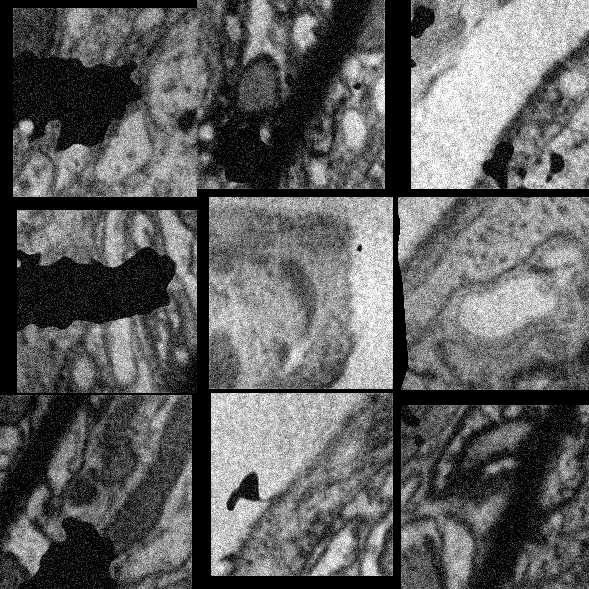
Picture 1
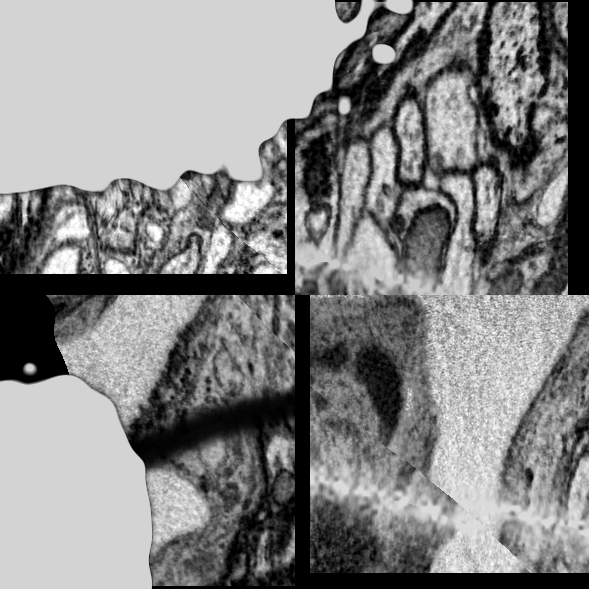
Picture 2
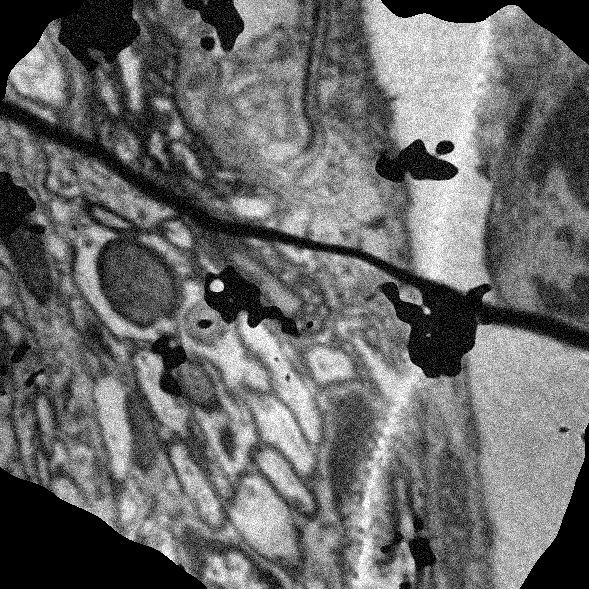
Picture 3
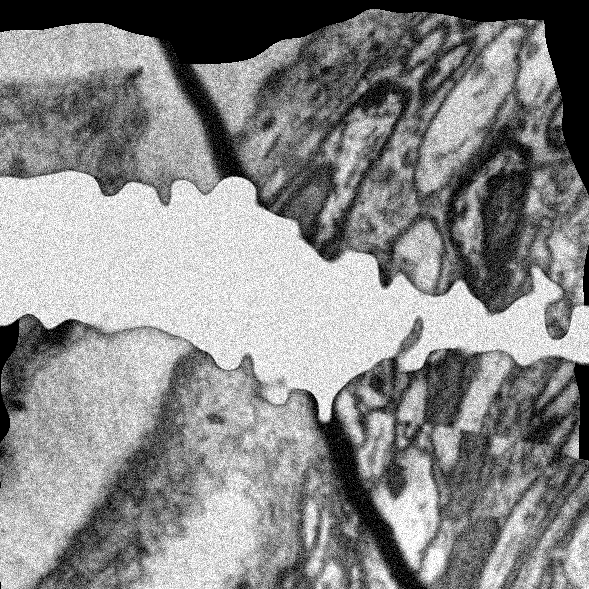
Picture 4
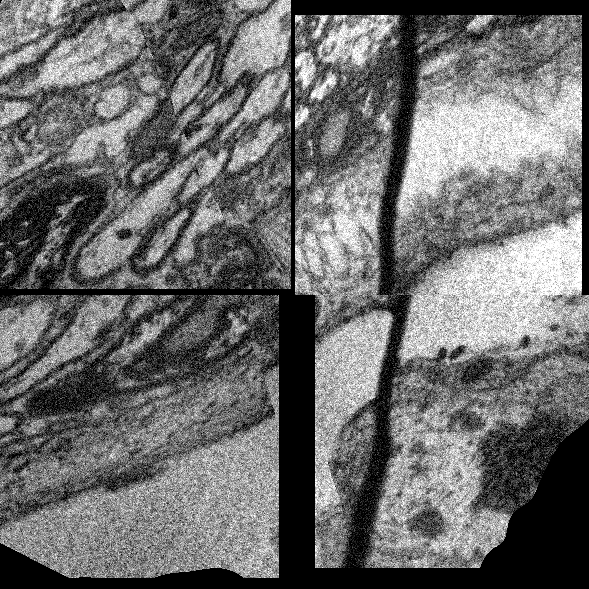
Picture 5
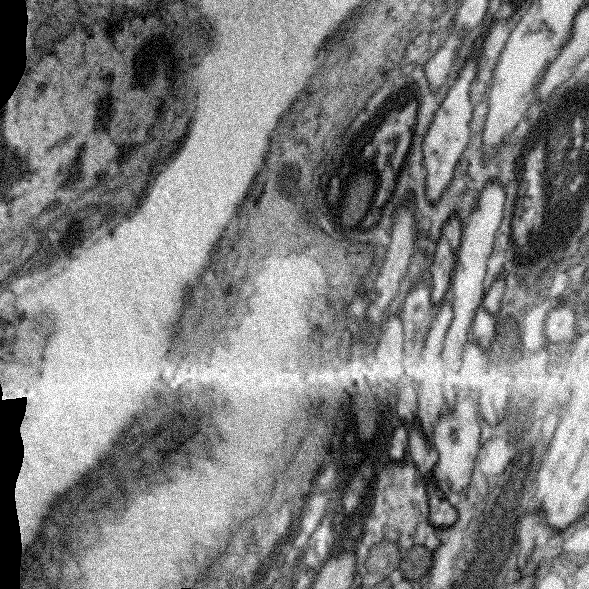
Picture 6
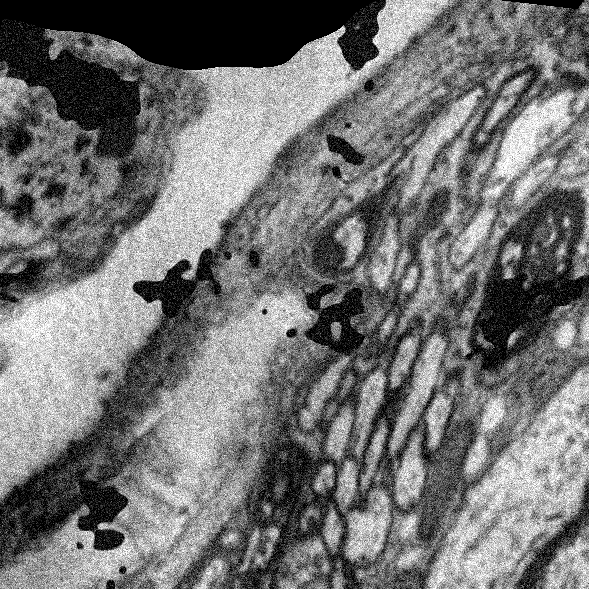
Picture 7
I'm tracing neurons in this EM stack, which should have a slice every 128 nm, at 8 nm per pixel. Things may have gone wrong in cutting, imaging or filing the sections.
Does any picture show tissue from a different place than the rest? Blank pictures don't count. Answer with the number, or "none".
none

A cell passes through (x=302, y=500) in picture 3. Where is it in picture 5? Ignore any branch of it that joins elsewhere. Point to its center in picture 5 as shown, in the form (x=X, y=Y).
(x=161, y=241)

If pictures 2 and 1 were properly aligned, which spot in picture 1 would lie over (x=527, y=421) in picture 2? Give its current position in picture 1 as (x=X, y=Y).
(x=274, y=513)

